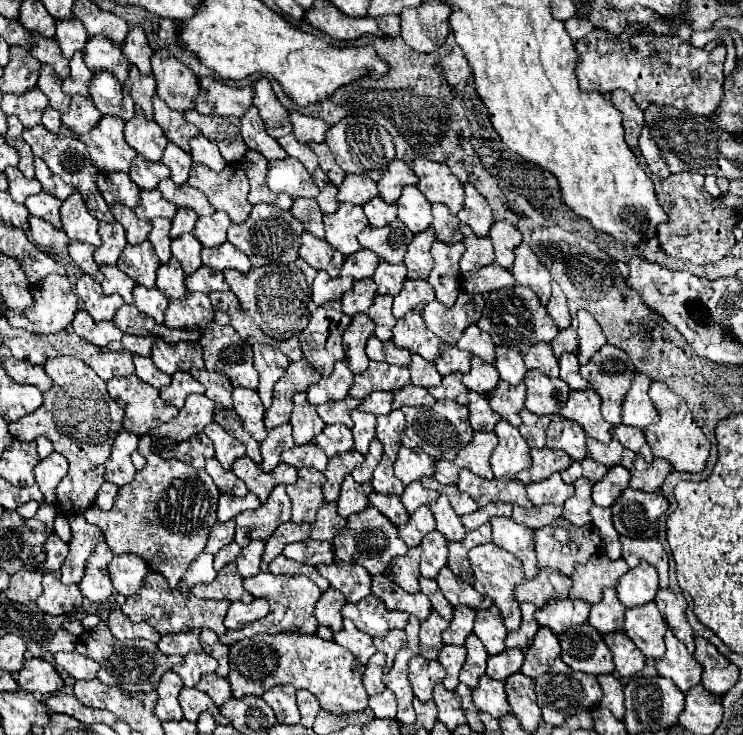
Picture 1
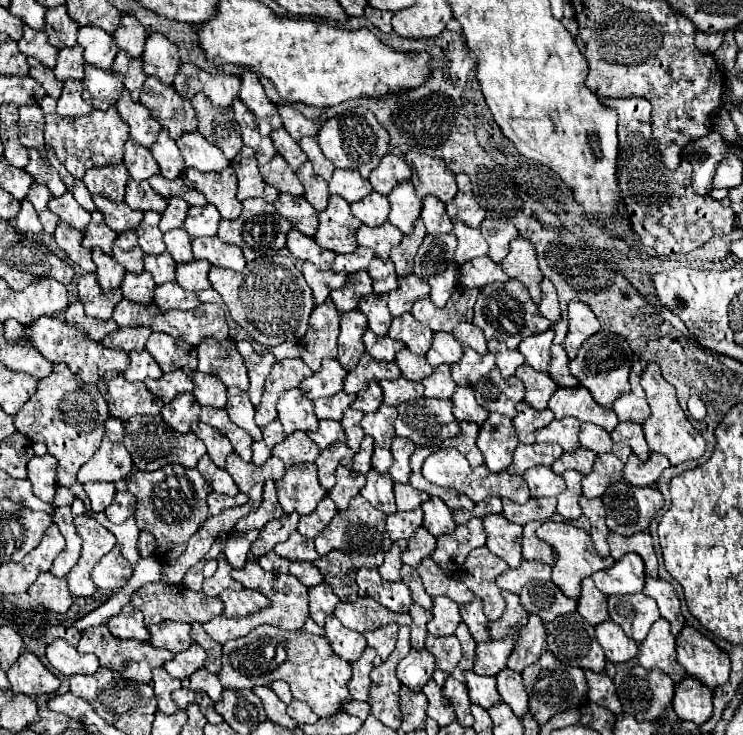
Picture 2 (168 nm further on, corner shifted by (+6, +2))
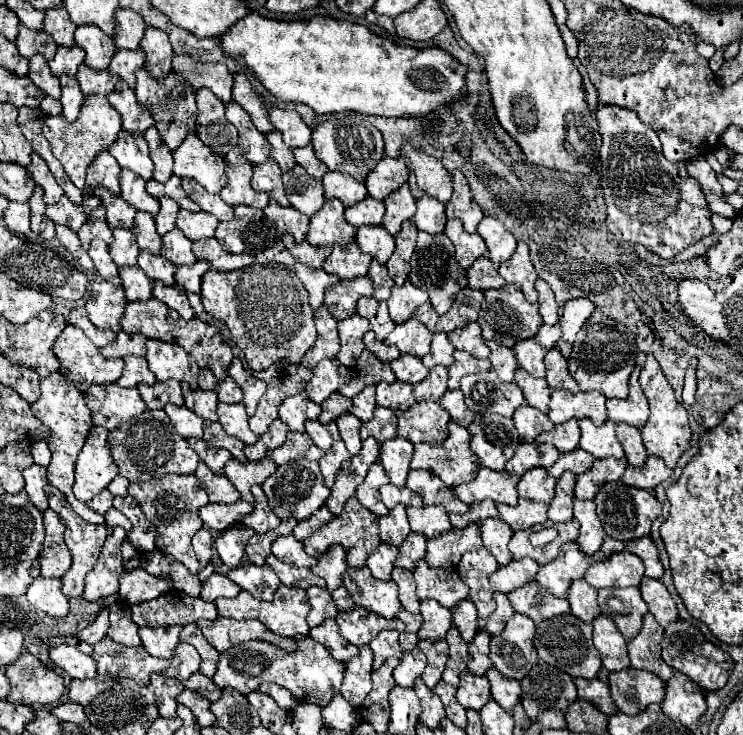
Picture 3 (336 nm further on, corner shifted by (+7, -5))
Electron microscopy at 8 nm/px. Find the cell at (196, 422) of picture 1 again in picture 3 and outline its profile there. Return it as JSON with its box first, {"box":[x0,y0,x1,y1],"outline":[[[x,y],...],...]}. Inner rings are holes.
{"box":[164,405,204,437],"outline":[[[166,405],[164,407],[166,415],[170,417],[172,425],[176,427],[176,431],[184,437],[202,437],[202,423],[204,419],[196,417],[196,413],[190,413],[188,407],[176,407],[176,405]]]}

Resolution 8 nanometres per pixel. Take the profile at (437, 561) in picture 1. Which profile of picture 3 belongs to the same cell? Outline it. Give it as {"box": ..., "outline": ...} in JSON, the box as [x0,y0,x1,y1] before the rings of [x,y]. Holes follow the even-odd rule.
{"box":[394,533,426,569],"outline":[[[410,533],[398,549],[400,549],[400,553],[394,561],[394,567],[414,569],[414,563],[418,559],[424,559],[424,555],[426,555],[426,537],[418,535],[418,533]]]}

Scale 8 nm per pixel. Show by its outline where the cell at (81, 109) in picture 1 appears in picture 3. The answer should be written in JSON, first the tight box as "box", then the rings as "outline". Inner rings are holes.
{"box":[60,77,84,121],"outline":[[[60,77],[60,83],[62,83],[62,97],[60,97],[62,115],[68,121],[76,121],[82,101],[84,101],[84,95],[80,93],[78,79],[76,77]]]}

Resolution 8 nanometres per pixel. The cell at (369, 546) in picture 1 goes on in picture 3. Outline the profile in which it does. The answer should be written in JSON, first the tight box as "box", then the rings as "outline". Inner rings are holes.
{"box":[304,497,380,569],"outline":[[[350,497],[350,499],[346,501],[344,511],[342,511],[338,517],[334,517],[330,523],[322,525],[320,529],[316,529],[316,533],[312,533],[312,537],[308,537],[308,539],[304,541],[304,549],[306,549],[308,555],[320,557],[322,553],[326,553],[328,547],[332,547],[332,545],[336,545],[336,543],[340,543],[340,545],[344,547],[346,557],[348,557],[348,563],[350,563],[354,569],[362,567],[362,565],[366,563],[366,559],[368,559],[368,553],[372,553],[372,551],[378,547],[378,543],[380,543],[380,537],[378,537],[378,517],[376,517],[374,513],[370,513],[368,509],[364,509],[364,507],[358,503],[356,497]]]}

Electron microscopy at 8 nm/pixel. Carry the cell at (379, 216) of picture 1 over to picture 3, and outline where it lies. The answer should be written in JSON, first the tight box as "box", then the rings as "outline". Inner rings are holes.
{"box":[346,197,384,227],"outline":[[[366,197],[364,201],[346,207],[346,221],[354,227],[362,225],[380,225],[384,219],[384,201],[378,201],[374,197]]]}

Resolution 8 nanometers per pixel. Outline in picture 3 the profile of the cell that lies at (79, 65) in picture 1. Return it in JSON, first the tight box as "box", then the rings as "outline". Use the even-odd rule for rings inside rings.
{"box":[48,45,84,77],"outline":[[[78,45],[58,47],[52,61],[48,61],[48,67],[56,77],[60,77],[64,73],[66,75],[76,75],[82,61],[84,61],[84,49],[80,49]]]}

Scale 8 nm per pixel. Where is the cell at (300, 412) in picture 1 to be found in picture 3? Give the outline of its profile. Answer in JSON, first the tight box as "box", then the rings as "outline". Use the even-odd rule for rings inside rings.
{"box":[280,393,320,431],"outline":[[[298,393],[294,397],[286,397],[286,401],[282,401],[280,405],[280,419],[290,427],[290,431],[304,431],[304,423],[308,419],[318,419],[320,415],[320,405],[310,401],[310,397],[306,397],[306,393]]]}

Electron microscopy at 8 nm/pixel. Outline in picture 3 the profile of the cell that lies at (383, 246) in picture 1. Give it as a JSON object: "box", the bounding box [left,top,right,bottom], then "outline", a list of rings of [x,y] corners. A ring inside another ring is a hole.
{"box":[356,225,394,263],"outline":[[[382,225],[360,227],[356,231],[356,241],[364,253],[372,255],[380,263],[386,263],[394,253],[394,237]]]}

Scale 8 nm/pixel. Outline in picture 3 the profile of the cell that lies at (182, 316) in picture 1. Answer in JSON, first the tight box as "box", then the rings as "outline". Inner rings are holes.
{"box":[152,281,194,319],"outline":[[[156,281],[152,285],[152,295],[156,299],[160,299],[162,303],[166,303],[170,309],[178,311],[178,315],[182,319],[192,319],[194,317],[194,311],[192,311],[192,307],[188,303],[188,297],[186,297],[186,293],[180,287],[176,287],[176,285],[168,287],[162,281]]]}

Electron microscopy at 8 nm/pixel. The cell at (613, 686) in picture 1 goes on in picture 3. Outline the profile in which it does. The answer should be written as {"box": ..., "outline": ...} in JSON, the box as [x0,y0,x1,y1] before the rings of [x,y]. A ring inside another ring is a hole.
{"box":[574,679,618,715],"outline":[[[574,679],[576,687],[578,687],[578,697],[590,701],[592,705],[596,705],[602,713],[606,715],[614,715],[618,709],[616,709],[616,703],[612,701],[610,697],[610,689],[608,689],[608,683],[602,683],[600,679],[592,679],[592,681],[586,681],[586,679]]]}

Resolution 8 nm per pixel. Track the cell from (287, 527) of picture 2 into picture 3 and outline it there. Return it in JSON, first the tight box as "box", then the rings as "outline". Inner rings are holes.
{"box":[246,519,296,565],"outline":[[[288,519],[288,521],[282,521],[278,529],[274,531],[268,531],[264,535],[254,535],[248,545],[246,545],[246,555],[248,555],[248,561],[254,563],[254,565],[264,565],[266,563],[266,557],[270,555],[270,545],[272,541],[282,533],[282,527],[284,525],[290,525],[290,533],[292,533],[292,527],[296,525],[296,519]]]}

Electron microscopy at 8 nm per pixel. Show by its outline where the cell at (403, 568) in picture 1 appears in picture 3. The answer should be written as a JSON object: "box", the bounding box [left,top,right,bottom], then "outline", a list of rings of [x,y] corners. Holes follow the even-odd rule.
{"box":[366,541,398,581],"outline":[[[380,541],[380,545],[374,549],[374,553],[368,555],[366,565],[370,567],[370,571],[372,571],[372,575],[374,575],[376,579],[390,581],[390,573],[392,573],[392,569],[394,569],[392,563],[394,563],[396,557],[398,557],[398,547]]]}

